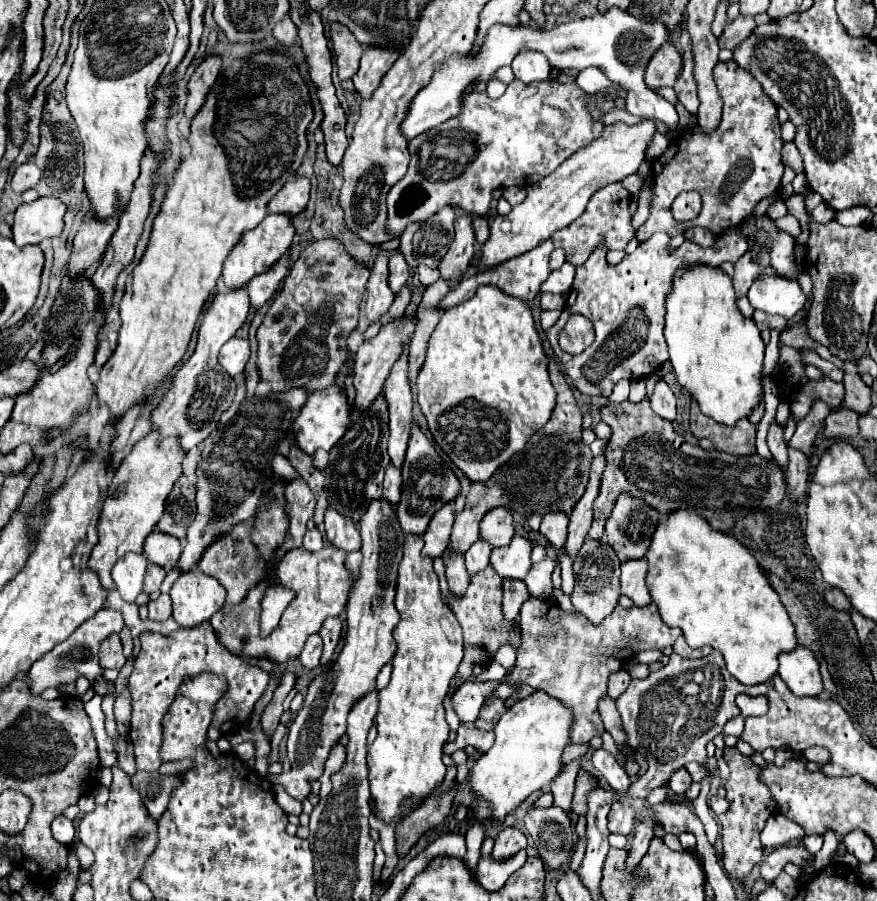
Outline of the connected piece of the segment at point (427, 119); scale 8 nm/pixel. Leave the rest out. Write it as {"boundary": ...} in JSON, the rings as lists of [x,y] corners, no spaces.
{"boundary":[[[608,9],[604,15],[596,13],[588,19],[576,19],[562,23],[550,31],[538,31],[532,27],[510,27],[510,25],[494,25],[488,29],[480,51],[466,53],[464,57],[452,57],[444,69],[436,71],[432,75],[432,81],[418,91],[414,97],[408,117],[400,125],[402,133],[412,139],[452,117],[456,117],[462,109],[462,97],[470,85],[486,83],[494,77],[494,73],[500,67],[506,67],[514,61],[514,57],[528,49],[528,51],[540,51],[546,55],[552,67],[558,69],[586,69],[590,65],[600,67],[608,79],[618,83],[622,91],[626,91],[626,109],[634,115],[640,115],[644,119],[658,119],[668,127],[668,133],[678,133],[678,113],[670,101],[656,95],[650,87],[644,85],[644,69],[648,65],[648,59],[652,53],[656,53],[658,47],[668,43],[668,31],[662,23],[648,23],[640,21],[634,15],[622,11],[622,9]]]}

